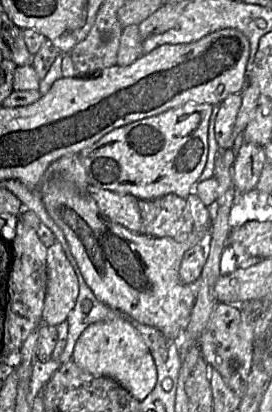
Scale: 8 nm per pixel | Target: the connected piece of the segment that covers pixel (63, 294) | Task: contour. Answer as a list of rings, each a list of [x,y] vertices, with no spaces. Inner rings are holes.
[[[56,241],[47,248],[47,288],[42,323],[57,326],[64,322],[76,304],[79,283],[62,245]]]

